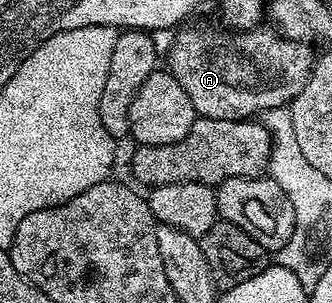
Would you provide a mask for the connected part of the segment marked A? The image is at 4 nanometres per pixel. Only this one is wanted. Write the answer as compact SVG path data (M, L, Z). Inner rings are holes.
M218 26L185 28L175 35L174 44L168 53L168 70L176 78L176 82L184 86L184 94L192 98L195 113L208 120L254 118L257 117L257 112L265 114L273 108L287 107L296 98L296 94L304 90L310 72L314 69L316 52L311 45L301 44L299 40L288 40L266 26L259 26L251 32L223 30Z

